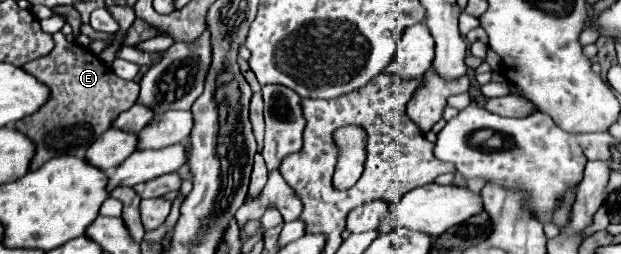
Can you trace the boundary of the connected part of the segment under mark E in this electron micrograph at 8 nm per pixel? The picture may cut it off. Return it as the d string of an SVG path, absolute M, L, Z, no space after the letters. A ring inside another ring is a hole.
M56 32L52 38L54 48L50 54L22 66L24 72L32 74L34 78L38 78L38 82L50 88L50 98L46 100L46 104L42 104L34 114L16 122L16 130L28 136L36 150L30 162L30 170L38 170L44 162L48 162L52 150L54 156L60 156L68 154L70 146L70 154L78 156L78 134L92 134L92 124L98 124L94 126L94 132L102 134L104 130L108 130L108 124L120 112L128 110L138 98L138 82L118 78L92 50L82 48L76 42L68 42L62 32ZM54 136L56 144L52 146Z

